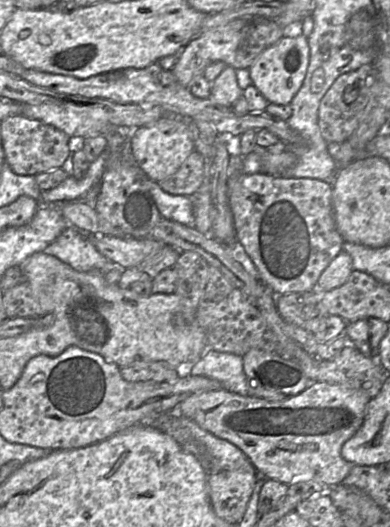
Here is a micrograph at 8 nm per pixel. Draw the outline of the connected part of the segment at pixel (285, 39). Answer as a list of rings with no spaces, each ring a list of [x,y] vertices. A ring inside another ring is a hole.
[[[283,36],[279,41],[263,50],[249,68],[252,85],[272,104],[290,104],[304,81],[310,59],[308,38]]]

